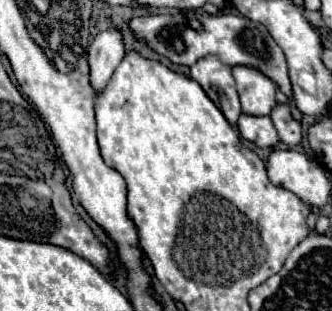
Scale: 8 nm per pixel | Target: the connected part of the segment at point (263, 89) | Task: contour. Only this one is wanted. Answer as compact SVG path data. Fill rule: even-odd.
M234 66L232 74L236 78L242 112L252 116L270 114L276 106L276 84L252 66Z

